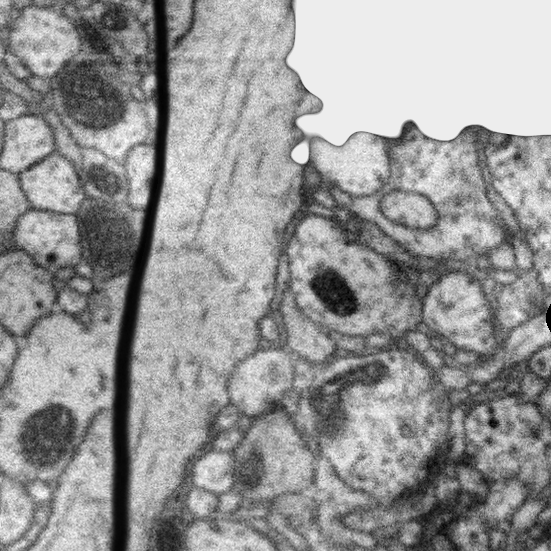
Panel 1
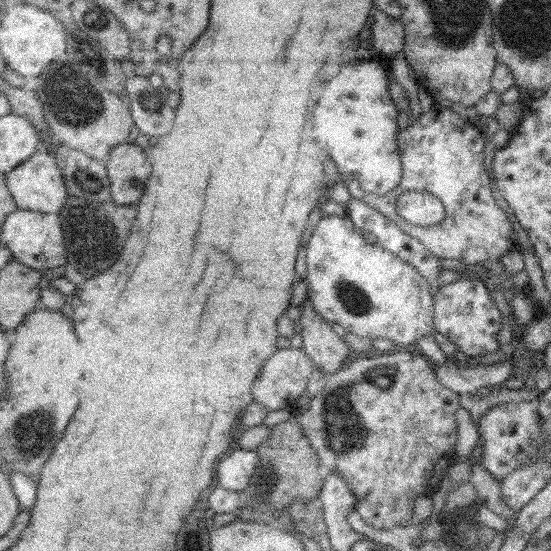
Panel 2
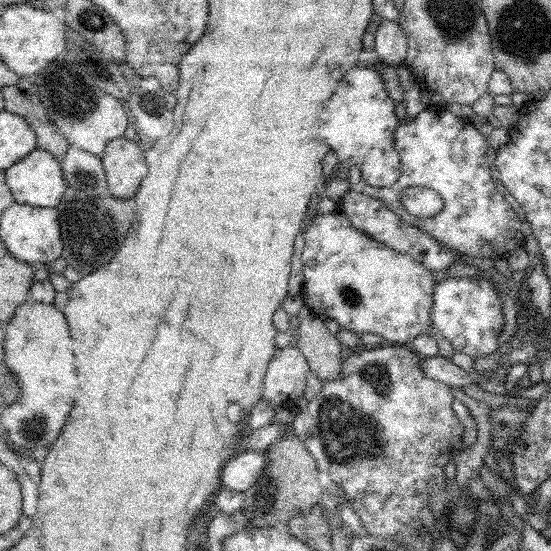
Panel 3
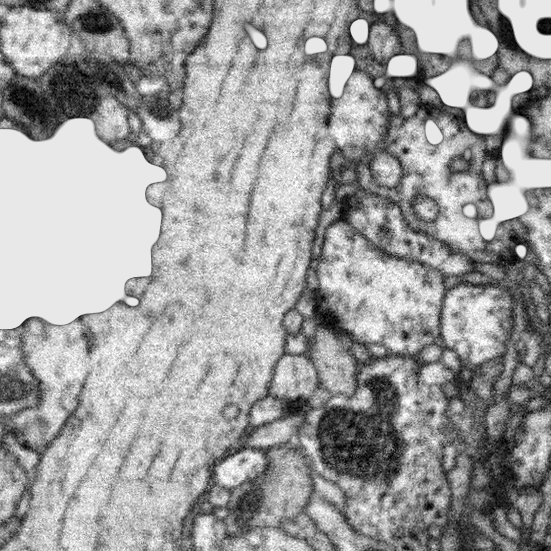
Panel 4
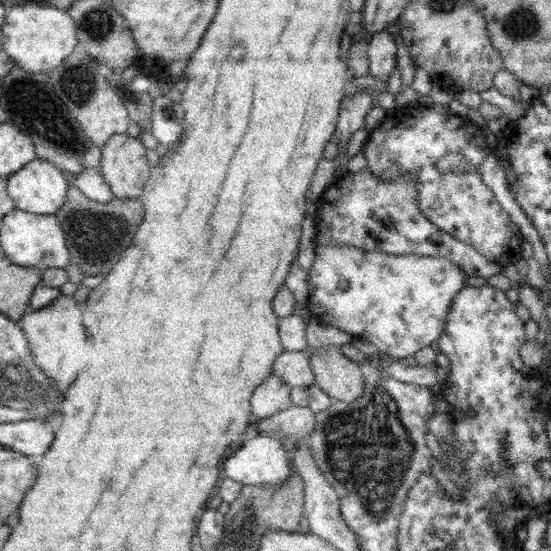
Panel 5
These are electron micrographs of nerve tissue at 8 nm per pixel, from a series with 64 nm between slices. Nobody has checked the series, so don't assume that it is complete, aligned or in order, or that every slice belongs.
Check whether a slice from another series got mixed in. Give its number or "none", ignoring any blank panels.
none

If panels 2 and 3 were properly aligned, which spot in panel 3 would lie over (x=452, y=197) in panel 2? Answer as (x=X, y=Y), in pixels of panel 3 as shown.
(x=455, y=191)

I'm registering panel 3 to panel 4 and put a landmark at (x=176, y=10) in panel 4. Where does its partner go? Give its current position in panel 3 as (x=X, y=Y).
(x=172, y=10)

